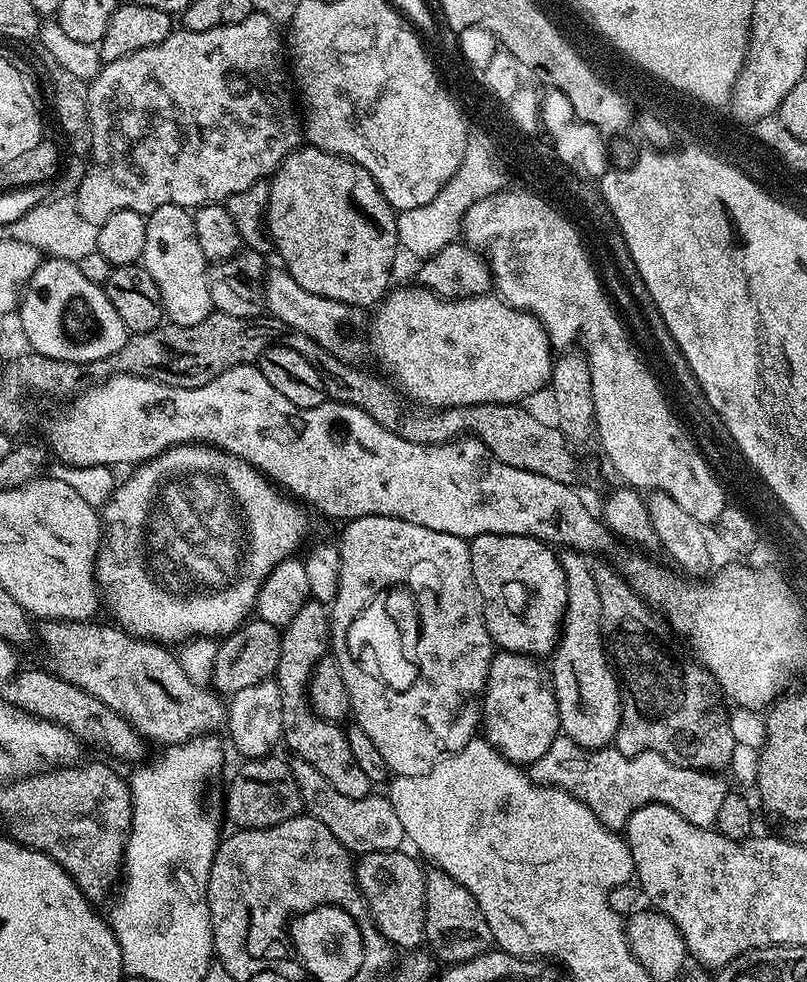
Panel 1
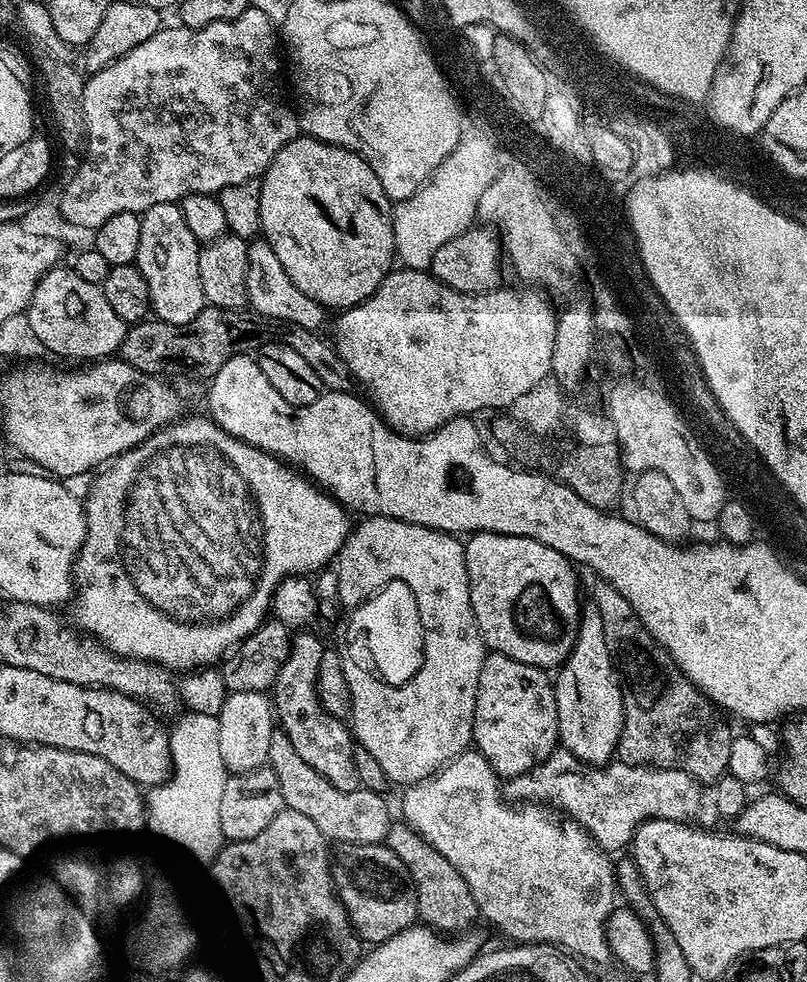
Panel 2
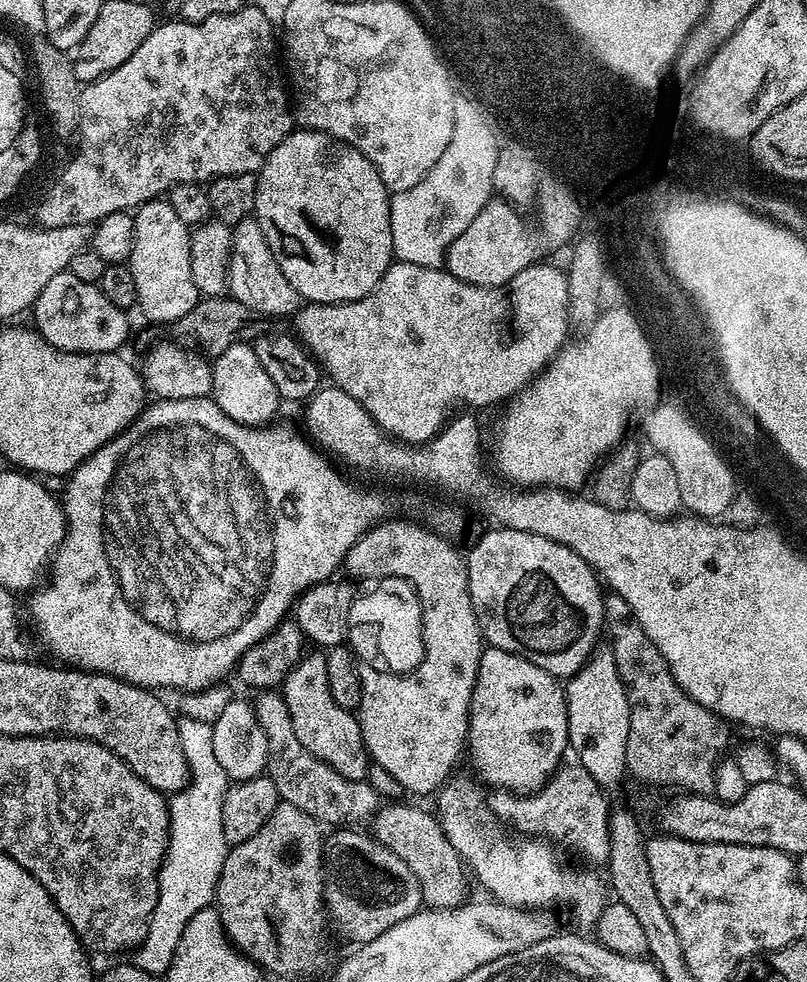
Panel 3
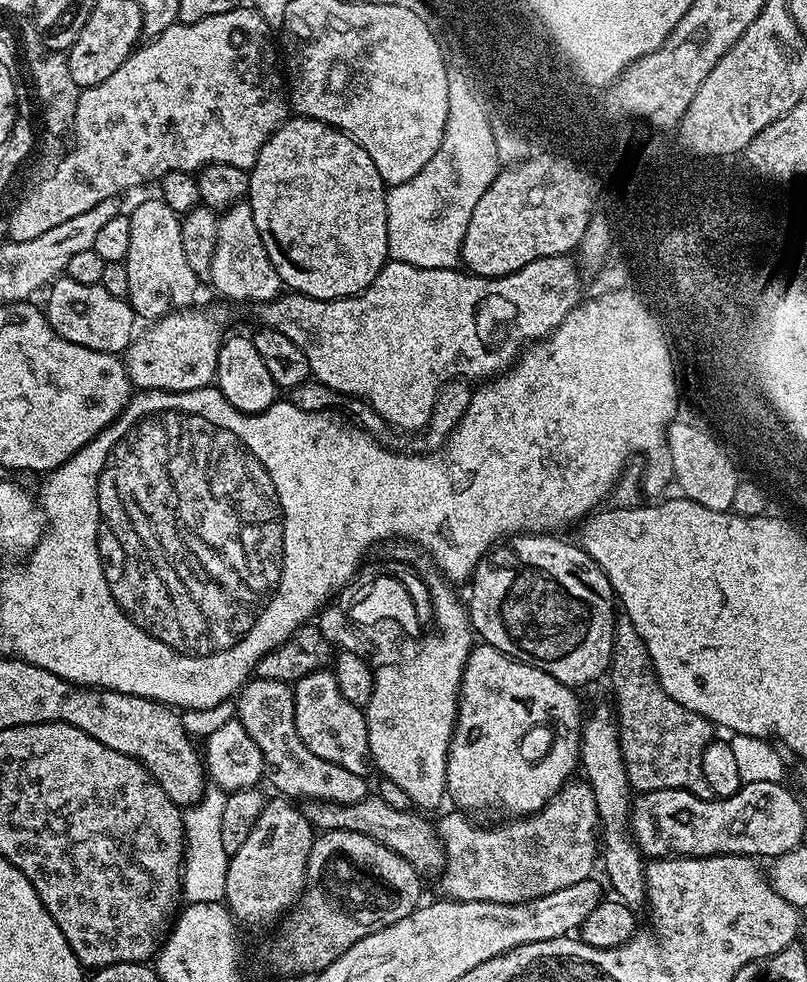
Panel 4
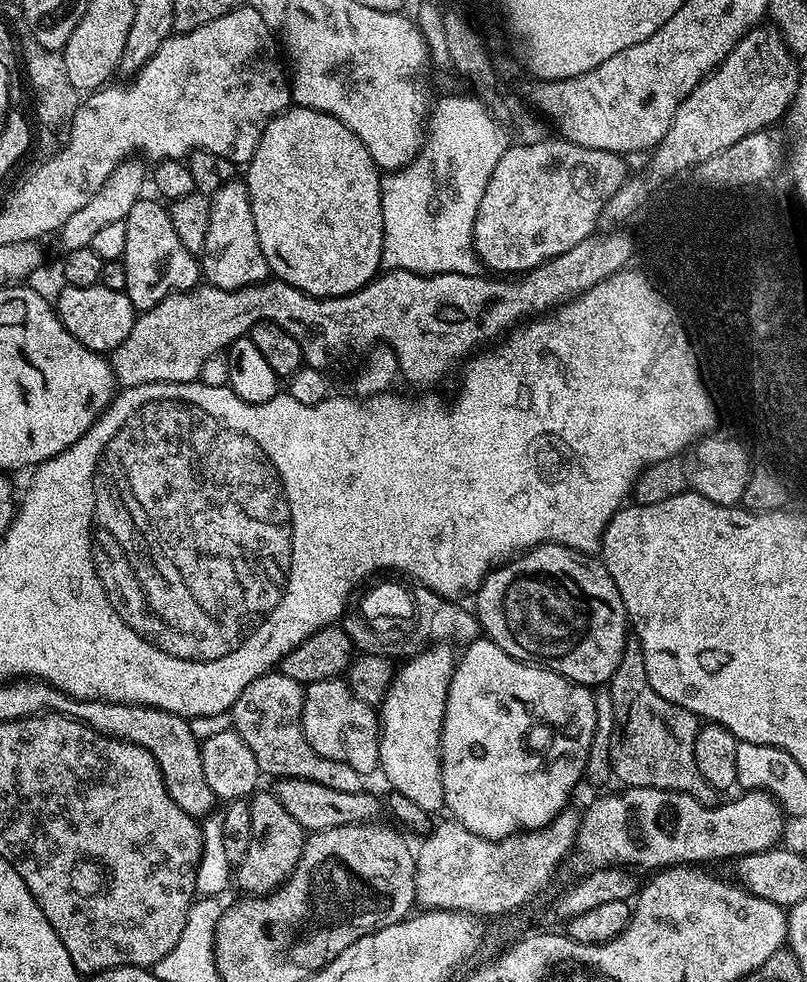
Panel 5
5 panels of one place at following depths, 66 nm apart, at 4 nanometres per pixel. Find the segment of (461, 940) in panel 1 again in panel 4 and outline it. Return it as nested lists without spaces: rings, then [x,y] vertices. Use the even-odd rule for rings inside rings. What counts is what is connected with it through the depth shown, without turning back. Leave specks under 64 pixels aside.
[[[370,794],[365,800],[353,804],[331,804],[325,800],[309,800],[303,805],[302,811],[306,819],[312,823],[313,829],[366,834],[382,842],[382,846],[394,850],[394,854],[406,858],[406,862],[410,862],[410,866],[414,866],[414,870],[418,873],[427,874],[435,868],[437,871],[446,859],[435,823],[424,817],[427,815],[416,810],[394,810],[394,806],[386,806],[386,802],[382,802],[382,798],[378,795]]]

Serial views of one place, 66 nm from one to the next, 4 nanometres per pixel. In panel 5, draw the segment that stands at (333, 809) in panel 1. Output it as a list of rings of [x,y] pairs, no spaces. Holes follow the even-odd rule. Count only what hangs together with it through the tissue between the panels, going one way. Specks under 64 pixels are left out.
[[[273,670],[254,678],[230,709],[232,728],[250,746],[254,754],[254,762],[258,762],[261,773],[266,777],[306,778],[310,782],[320,782],[322,786],[330,786],[330,790],[343,792],[361,791],[362,774],[342,762],[334,762],[330,758],[322,758],[306,742],[302,730],[302,706],[304,705],[305,685],[294,682],[294,678],[286,678],[278,670]]]

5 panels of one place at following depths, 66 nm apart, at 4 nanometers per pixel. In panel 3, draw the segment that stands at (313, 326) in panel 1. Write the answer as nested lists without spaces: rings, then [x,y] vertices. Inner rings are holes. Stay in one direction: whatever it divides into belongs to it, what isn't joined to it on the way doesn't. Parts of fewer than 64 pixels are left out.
[[[254,218],[238,222],[232,228],[232,256],[228,260],[227,291],[232,299],[242,302],[249,313],[261,312],[264,316],[295,317],[302,307],[302,298],[286,282],[286,274],[282,274],[282,266],[274,262],[274,254],[270,254],[270,246],[266,246],[266,234],[262,234],[262,226]]]

